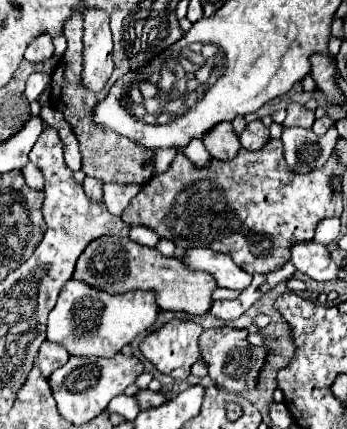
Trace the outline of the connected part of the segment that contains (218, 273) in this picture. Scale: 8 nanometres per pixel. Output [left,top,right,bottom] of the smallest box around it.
[183,248,253,290]

